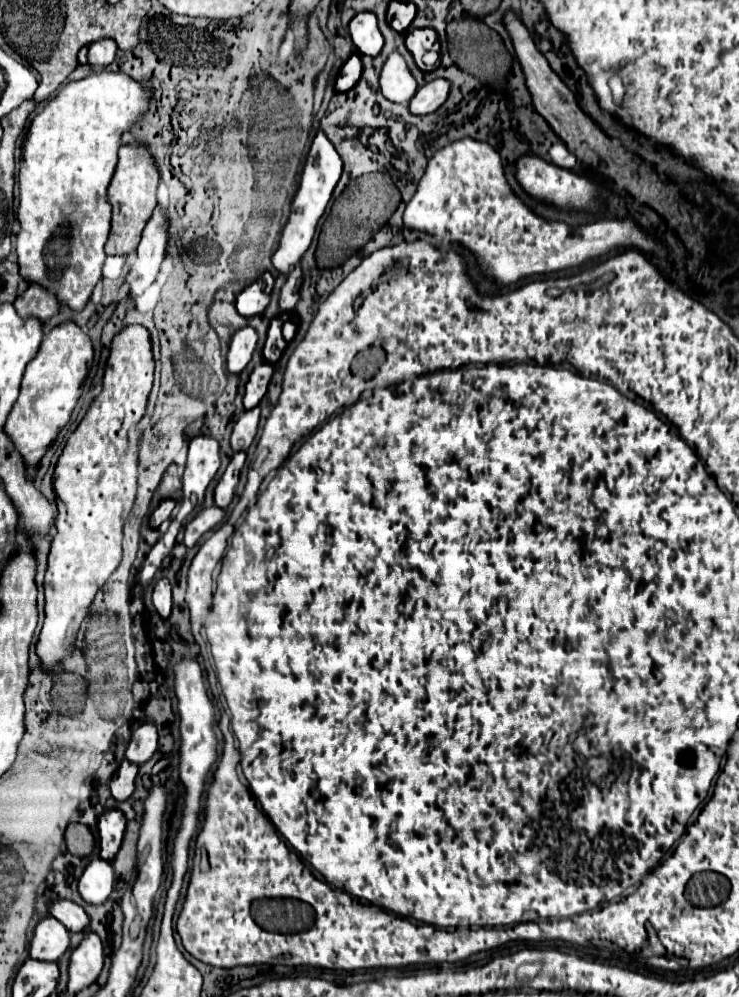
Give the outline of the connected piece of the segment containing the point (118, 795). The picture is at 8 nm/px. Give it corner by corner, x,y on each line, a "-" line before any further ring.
124,760
118,768
118,772
114,774
114,778
110,780
110,794
116,798
116,800
128,800
134,792
134,778
138,774
138,766

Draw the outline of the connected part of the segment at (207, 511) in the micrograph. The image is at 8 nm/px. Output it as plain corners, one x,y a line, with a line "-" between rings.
210,506
200,510
186,526
184,530
184,546
192,548
206,532
210,532
216,524
220,524
224,518
224,510
218,506

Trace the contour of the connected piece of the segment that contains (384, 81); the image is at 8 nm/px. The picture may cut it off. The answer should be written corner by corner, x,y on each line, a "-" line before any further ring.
392,52
386,58
380,72
380,92
390,102
408,104
410,98
416,94
416,90
418,90
418,84
410,74
404,58
398,52

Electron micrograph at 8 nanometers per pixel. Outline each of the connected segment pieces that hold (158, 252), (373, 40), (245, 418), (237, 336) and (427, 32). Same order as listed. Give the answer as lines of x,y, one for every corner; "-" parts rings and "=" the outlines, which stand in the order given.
156,210
142,232
136,262
132,264
126,276
130,300
136,300
156,280
160,272
160,264
166,256
166,246
168,246
168,236
160,230
160,222
162,222
162,214
160,210
=
370,12
356,14
350,20
348,30
350,30
350,38
360,54
372,56
372,58
380,54
380,50
384,46
384,38
378,30
378,22
376,22
374,14
370,14
=
252,408
252,410
244,410
240,414
240,418
234,424
232,436
230,436
230,446
234,452
240,450
248,450
250,444
254,442
254,436
258,432
258,420
260,420
260,408
=
250,326
238,328
236,332
232,332
230,344
228,344
228,354
226,354
226,368
232,374
240,374
244,370
244,366
250,362
252,352
256,348
256,332
=
410,26
406,30
406,34
404,34
404,44
406,44
408,52
412,54
416,66
422,72
432,72
438,66
438,62
434,66
426,66
422,62
426,52
430,52
430,50
440,52
440,42
438,42
438,36
436,36
436,32
432,28
414,28
414,26

